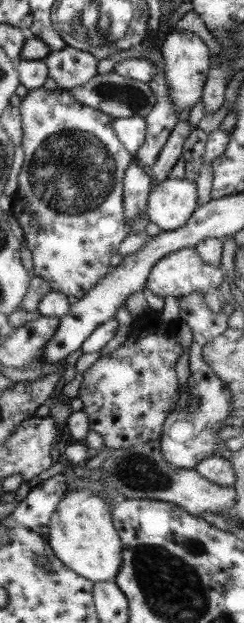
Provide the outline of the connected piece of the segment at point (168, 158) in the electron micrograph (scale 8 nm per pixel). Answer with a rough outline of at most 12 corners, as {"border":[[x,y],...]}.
{"border":[[177,121],[154,163],[152,184],[161,182],[181,154],[189,132]]}

